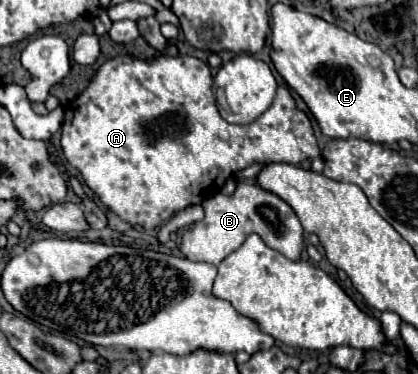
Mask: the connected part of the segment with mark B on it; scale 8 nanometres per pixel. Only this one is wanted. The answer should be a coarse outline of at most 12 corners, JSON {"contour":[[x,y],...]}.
{"contour":[[257,184],[203,202],[181,250],[217,266],[251,232],[291,260],[303,226]]}

